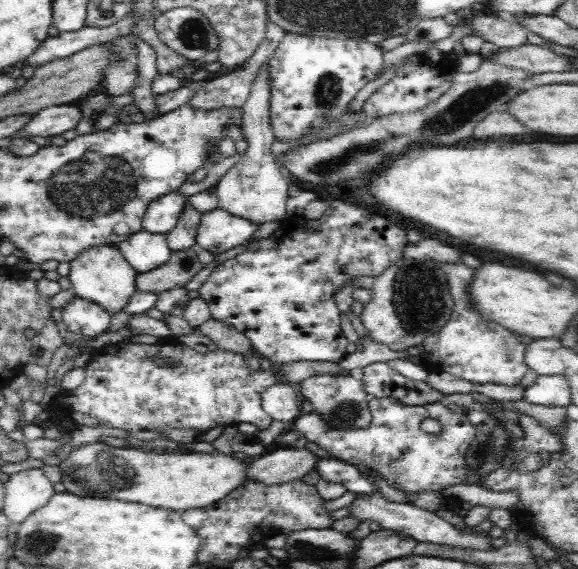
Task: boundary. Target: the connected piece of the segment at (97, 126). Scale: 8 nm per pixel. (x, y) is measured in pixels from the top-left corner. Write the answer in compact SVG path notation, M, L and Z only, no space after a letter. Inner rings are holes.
M105 92L82 98L78 103L81 110L79 123L73 128L78 135L94 134L108 130L118 124L118 105L110 103Z

